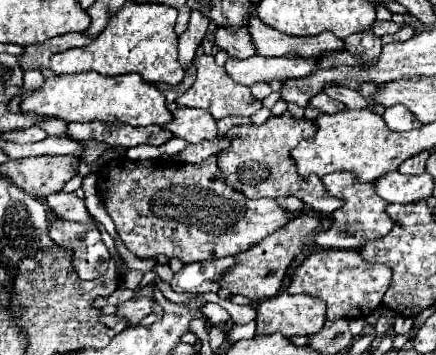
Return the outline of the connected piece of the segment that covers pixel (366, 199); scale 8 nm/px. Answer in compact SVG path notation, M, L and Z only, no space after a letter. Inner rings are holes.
M329 173L329 175L321 177L321 181L323 181L327 193L343 199L345 205L341 209L333 211L333 221L331 221L329 229L313 235L315 245L319 245L323 249L357 249L357 247L361 247L361 243L365 243L365 239L387 235L393 229L393 219L385 213L387 203L373 191L371 183L359 183L349 173Z

